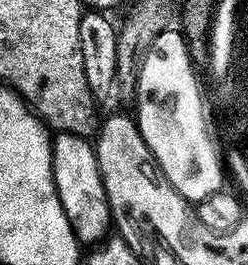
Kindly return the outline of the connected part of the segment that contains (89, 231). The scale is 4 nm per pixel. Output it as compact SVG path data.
M60 134L53 143L53 174L61 206L78 242L85 247L100 246L110 236L114 223L94 142L88 137Z

